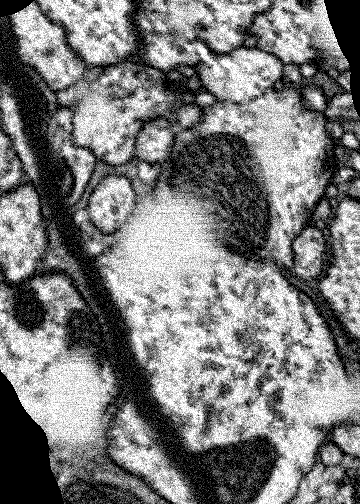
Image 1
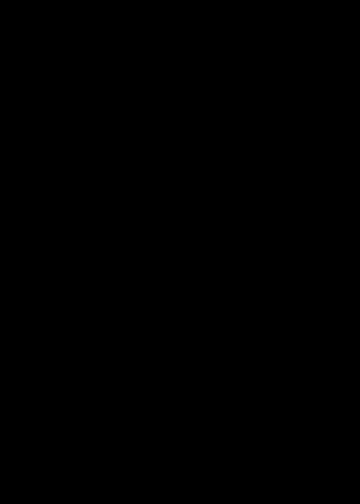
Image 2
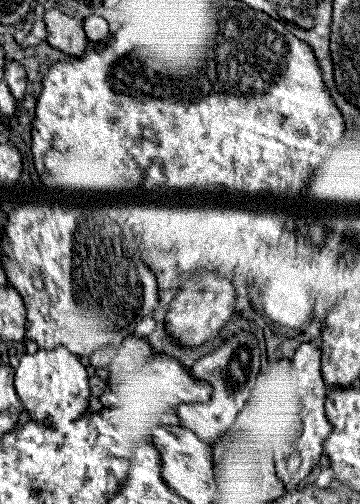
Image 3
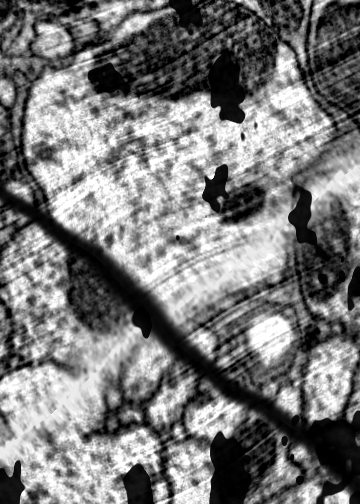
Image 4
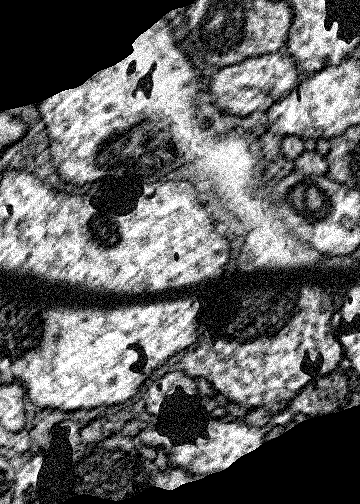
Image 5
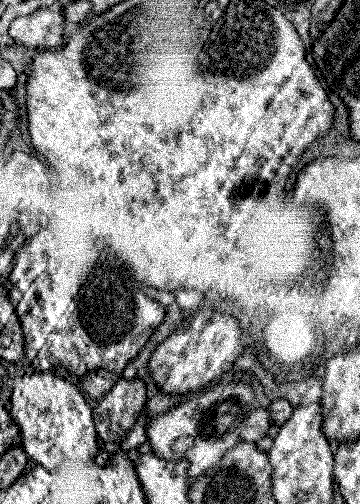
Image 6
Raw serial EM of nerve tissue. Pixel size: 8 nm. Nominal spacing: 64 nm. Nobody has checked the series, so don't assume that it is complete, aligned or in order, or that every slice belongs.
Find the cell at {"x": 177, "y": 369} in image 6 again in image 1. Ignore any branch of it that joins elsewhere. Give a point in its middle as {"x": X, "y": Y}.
{"x": 109, "y": 205}

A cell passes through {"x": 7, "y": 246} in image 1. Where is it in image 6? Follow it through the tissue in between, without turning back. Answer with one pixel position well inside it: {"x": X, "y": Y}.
{"x": 350, "y": 380}

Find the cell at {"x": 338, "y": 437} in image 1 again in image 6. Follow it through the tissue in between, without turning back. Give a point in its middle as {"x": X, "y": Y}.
{"x": 42, "y": 30}

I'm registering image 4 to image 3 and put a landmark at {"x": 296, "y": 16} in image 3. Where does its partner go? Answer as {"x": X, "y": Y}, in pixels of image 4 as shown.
{"x": 282, "y": 14}

